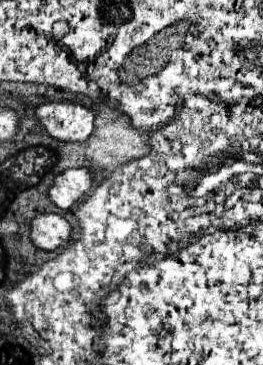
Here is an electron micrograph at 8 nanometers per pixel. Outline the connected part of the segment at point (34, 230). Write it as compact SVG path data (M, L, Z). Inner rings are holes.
M57 213L37 215L31 223L31 241L45 251L55 251L67 245L71 233L73 233L71 223Z

